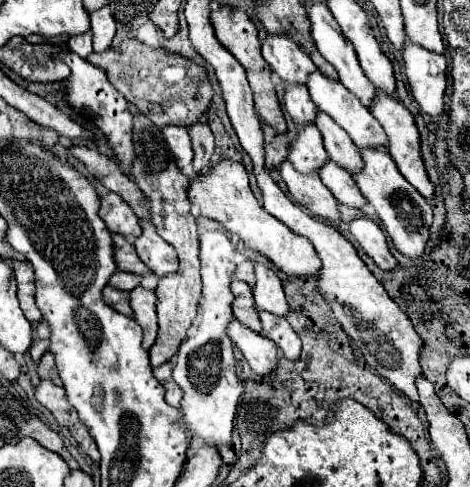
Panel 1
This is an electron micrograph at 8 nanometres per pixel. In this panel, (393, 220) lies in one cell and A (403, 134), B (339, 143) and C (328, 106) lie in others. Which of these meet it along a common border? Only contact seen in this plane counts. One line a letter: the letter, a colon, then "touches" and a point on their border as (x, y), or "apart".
A: touches (404, 178)
B: touches (362, 162)
C: touches (372, 148)

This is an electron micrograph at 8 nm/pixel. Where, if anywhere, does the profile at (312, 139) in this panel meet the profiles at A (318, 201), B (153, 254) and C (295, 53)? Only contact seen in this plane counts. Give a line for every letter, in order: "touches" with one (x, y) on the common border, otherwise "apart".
A: touches (298, 170)
B: apart
C: apart

